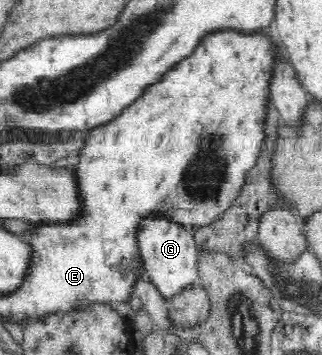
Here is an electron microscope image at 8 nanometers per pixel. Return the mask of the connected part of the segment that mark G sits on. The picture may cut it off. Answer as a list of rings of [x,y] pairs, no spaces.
[[[151,213],[137,223],[136,241],[146,276],[157,285],[167,300],[191,283],[196,283],[199,260],[197,243],[189,228],[173,219],[167,219],[163,213]]]

